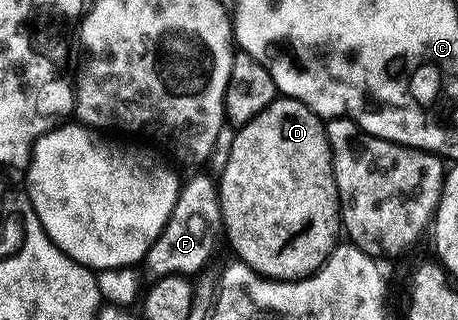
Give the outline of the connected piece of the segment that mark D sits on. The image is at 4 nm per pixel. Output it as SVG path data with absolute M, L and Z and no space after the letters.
M276 96L273 103L269 103L269 107L265 107L265 111L261 111L261 115L254 117L249 123L238 126L235 138L233 139L233 151L229 151L229 163L225 163L225 167L218 174L217 188L219 191L219 206L221 207L221 215L223 216L222 232L225 234L225 241L231 244L231 249L236 253L238 260L244 265L248 265L253 271L257 271L263 277L269 277L272 281L298 281L301 277L308 277L310 273L316 273L321 266L327 261L327 256L334 251L337 242L341 237L341 218L339 216L339 192L337 191L337 183L333 175L333 159L331 158L331 148L329 147L329 139L327 138L327 126L324 118L316 115L305 103L301 103L292 97Z

